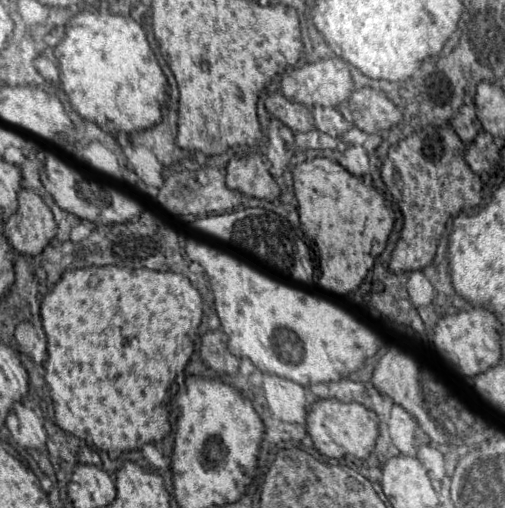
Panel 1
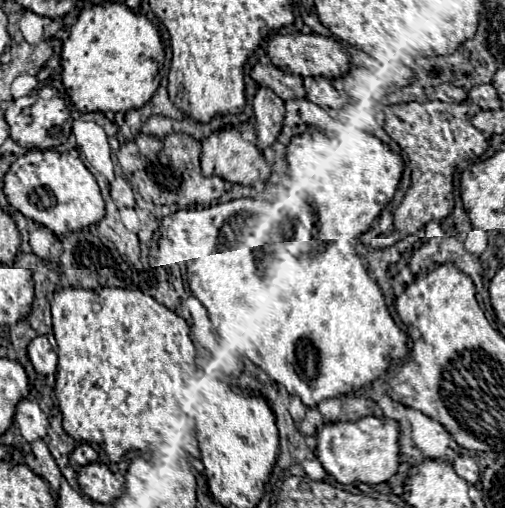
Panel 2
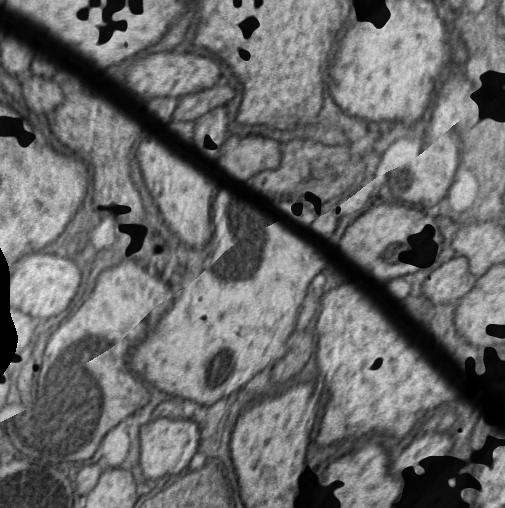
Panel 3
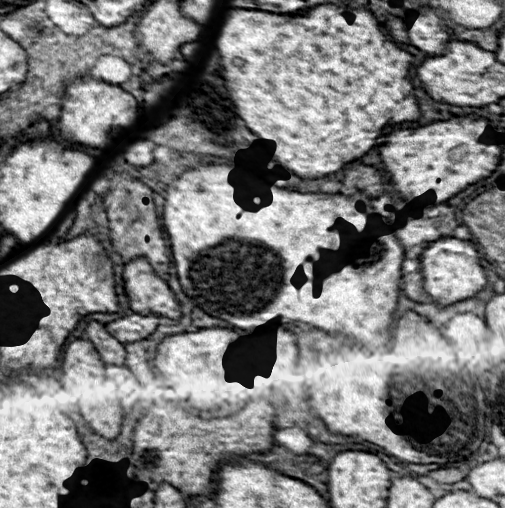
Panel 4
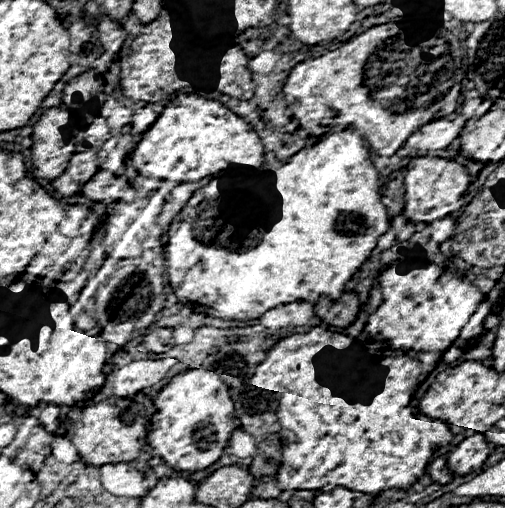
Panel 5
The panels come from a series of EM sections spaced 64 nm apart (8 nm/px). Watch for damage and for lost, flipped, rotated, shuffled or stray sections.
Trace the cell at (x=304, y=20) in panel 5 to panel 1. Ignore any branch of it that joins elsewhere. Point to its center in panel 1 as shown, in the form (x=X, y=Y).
(x=466, y=343)

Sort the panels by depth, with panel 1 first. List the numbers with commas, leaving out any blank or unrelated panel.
1, 4, 3, 2, 5

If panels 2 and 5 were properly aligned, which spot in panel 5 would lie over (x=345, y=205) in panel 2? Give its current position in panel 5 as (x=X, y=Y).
(x=228, y=144)

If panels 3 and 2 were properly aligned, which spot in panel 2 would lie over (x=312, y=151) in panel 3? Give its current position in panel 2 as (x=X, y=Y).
(x=173, y=150)

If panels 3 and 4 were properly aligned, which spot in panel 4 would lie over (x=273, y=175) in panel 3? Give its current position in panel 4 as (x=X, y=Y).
(x=152, y=255)

